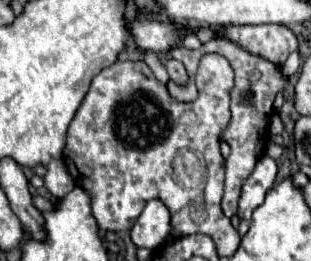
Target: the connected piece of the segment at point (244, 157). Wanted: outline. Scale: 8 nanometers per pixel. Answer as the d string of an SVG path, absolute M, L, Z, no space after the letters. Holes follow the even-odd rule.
M217 38L217 40L211 40L207 44L203 44L199 50L187 50L183 46L175 46L171 48L171 52L165 54L165 58L177 58L185 64L187 68L187 74L189 74L189 86L181 88L177 86L175 82L169 82L167 88L169 88L169 94L173 100L179 100L179 102L191 102L193 100L193 72L197 70L197 64L201 60L203 54L207 52L219 52L217 48L227 48L227 58L235 70L235 88L231 92L231 122L229 126L221 132L221 140L225 140L229 146L231 146L231 154L225 162L225 168L227 168L227 178L225 178L225 196L223 196L223 212L225 216L233 216L237 212L237 200L241 196L241 186L243 182L247 180L247 176L253 172L257 160L263 156L263 150L265 150L265 142L267 142L267 124L269 124L269 118L273 114L273 98L275 94L285 88L285 80L279 72L279 68L275 64L271 64L269 60L263 60L261 56L255 56L251 52L247 52L245 48L241 48L239 44L227 40L227 38ZM253 70L261 70L261 80L251 84L249 82L249 72Z

